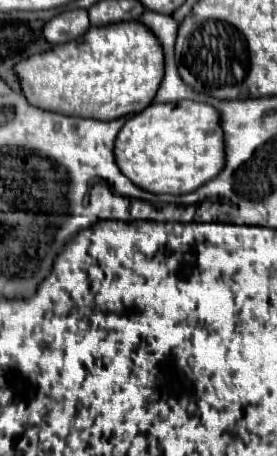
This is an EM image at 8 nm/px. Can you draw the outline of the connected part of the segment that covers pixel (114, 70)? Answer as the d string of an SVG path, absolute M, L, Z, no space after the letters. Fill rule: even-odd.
M130 20L130 22L116 22L116 24L108 24L108 26L92 26L84 36L72 40L72 42L66 42L66 44L60 44L56 48L52 48L50 52L44 52L44 54L34 54L30 56L28 60L22 60L18 66L16 66L16 72L20 76L20 82L22 82L22 90L24 90L24 96L28 98L30 104L38 106L38 108L44 108L44 110L58 110L60 114L68 114L68 116L84 116L84 118L96 118L96 120L116 120L116 118L122 118L126 114L136 114L140 110L144 110L146 106L152 104L160 84L162 84L162 78L164 78L164 50L162 50L162 44L158 42L156 34L146 28L146 24L142 24L140 20Z

